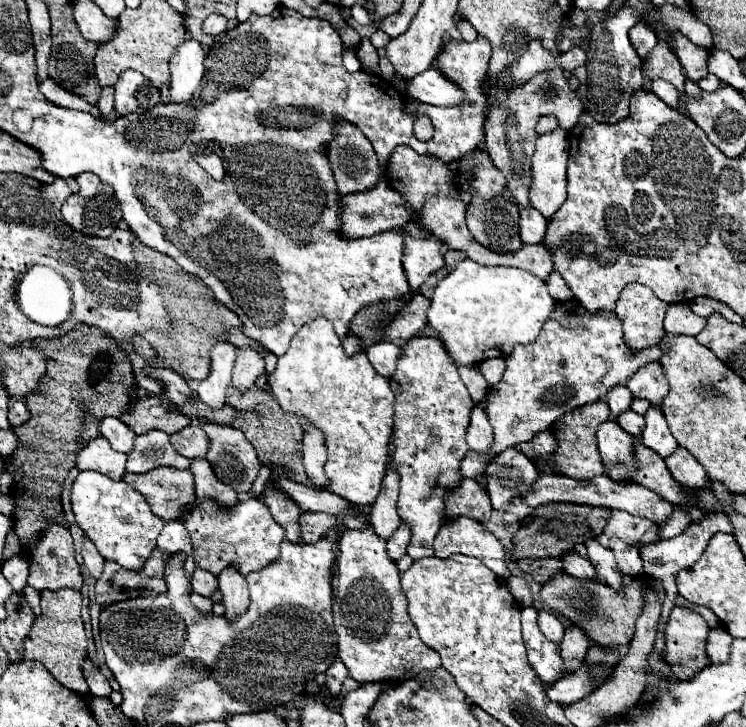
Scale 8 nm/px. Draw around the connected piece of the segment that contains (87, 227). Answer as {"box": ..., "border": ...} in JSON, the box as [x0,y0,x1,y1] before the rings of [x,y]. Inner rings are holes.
{"box":[62,174,122,236],"border":[[[80,174],[76,176],[78,182],[78,192],[72,194],[64,204],[62,204],[62,218],[64,222],[84,234],[84,236],[112,236],[112,232],[116,230],[118,222],[122,220],[122,208],[114,196],[114,190],[110,184],[104,184],[96,174]]]}

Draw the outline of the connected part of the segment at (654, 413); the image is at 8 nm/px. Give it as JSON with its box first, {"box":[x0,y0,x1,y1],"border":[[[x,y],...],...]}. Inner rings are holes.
{"box":[642,408,678,458],"border":[[[650,408],[644,418],[646,418],[646,428],[642,432],[642,444],[654,450],[658,456],[668,458],[678,448],[678,442],[670,434],[664,414],[658,408]]]}

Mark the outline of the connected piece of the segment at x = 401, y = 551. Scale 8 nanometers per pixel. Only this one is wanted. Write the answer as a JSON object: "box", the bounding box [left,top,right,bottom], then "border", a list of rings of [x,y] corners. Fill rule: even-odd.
{"box":[388,524,410,562],"border":[[[404,524],[392,534],[392,538],[388,538],[388,556],[390,556],[390,560],[394,560],[394,562],[398,562],[404,554],[406,554],[406,548],[408,548],[408,540],[410,540],[410,536],[408,536],[408,528],[404,528]]]}

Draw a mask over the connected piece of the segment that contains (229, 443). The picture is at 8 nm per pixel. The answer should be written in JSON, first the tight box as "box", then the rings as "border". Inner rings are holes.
{"box":[202,422,262,492],"border":[[[204,422],[202,428],[204,428],[206,436],[210,438],[210,448],[208,448],[206,460],[210,462],[216,478],[220,482],[224,482],[226,486],[234,488],[236,492],[250,492],[262,464],[256,456],[256,450],[252,448],[252,444],[248,444],[246,436],[232,426],[220,426],[220,424],[214,424],[214,422]]]}

